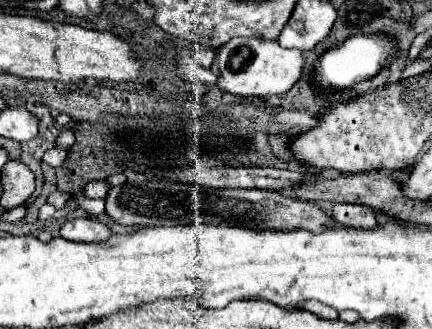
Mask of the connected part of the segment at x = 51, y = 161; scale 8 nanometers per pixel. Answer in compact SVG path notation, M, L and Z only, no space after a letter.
M54 146L45 152L42 160L53 168L58 168L62 166L63 162L67 158L67 155L66 150Z

